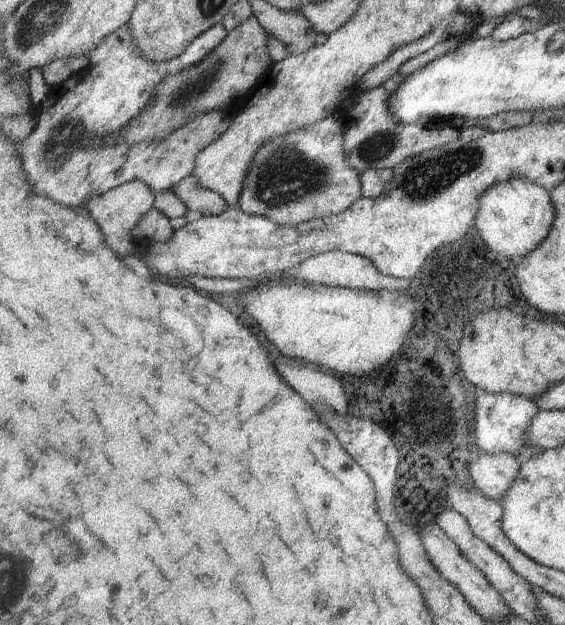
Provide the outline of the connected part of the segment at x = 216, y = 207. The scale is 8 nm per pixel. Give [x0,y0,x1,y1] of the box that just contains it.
[172,174,229,216]

